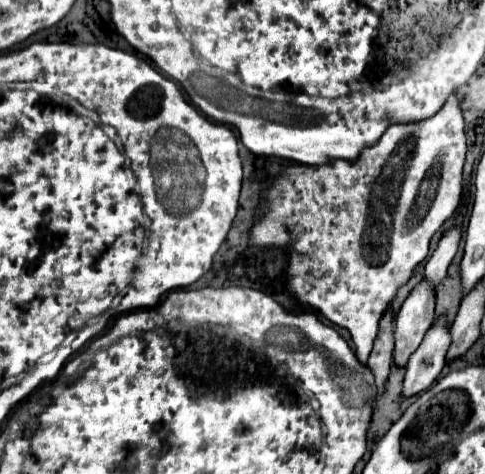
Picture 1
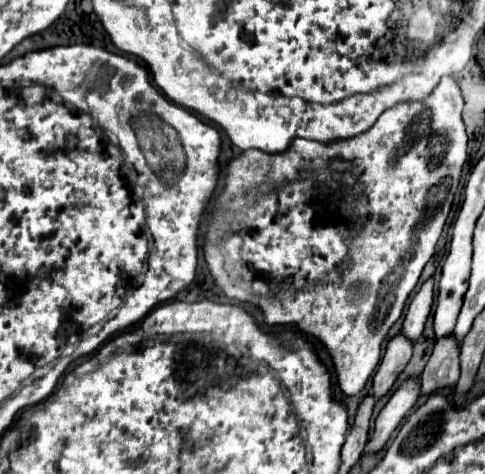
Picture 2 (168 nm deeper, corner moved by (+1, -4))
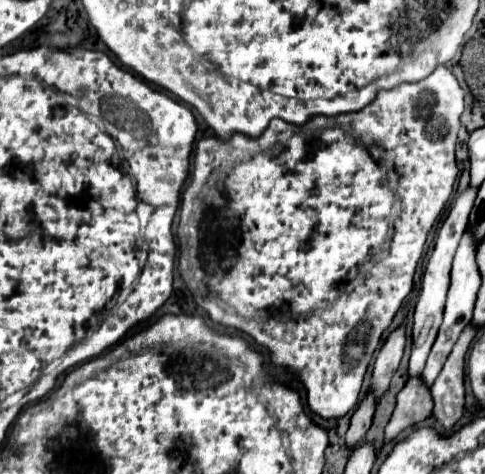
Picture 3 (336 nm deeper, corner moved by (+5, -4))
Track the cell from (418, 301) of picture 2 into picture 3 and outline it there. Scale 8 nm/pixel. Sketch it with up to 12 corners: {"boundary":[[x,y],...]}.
{"boundary":[[400,325],[384,341],[372,373],[376,399],[388,389],[398,369],[406,327]]}

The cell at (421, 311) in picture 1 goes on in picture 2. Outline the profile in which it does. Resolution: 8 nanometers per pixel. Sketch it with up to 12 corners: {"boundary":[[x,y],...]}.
{"boundary":[[396,335],[372,379],[372,397],[384,397],[412,357],[412,341]]}

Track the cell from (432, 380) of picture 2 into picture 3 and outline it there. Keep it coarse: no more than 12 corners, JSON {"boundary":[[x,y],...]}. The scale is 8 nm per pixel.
{"boundary":[[412,377],[398,393],[398,405],[384,439],[432,413],[432,391]]}

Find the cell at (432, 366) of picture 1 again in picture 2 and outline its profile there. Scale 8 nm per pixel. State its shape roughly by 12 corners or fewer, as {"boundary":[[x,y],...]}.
{"boundary":[[410,379],[376,417],[364,453],[376,455],[416,403],[420,383]]}

